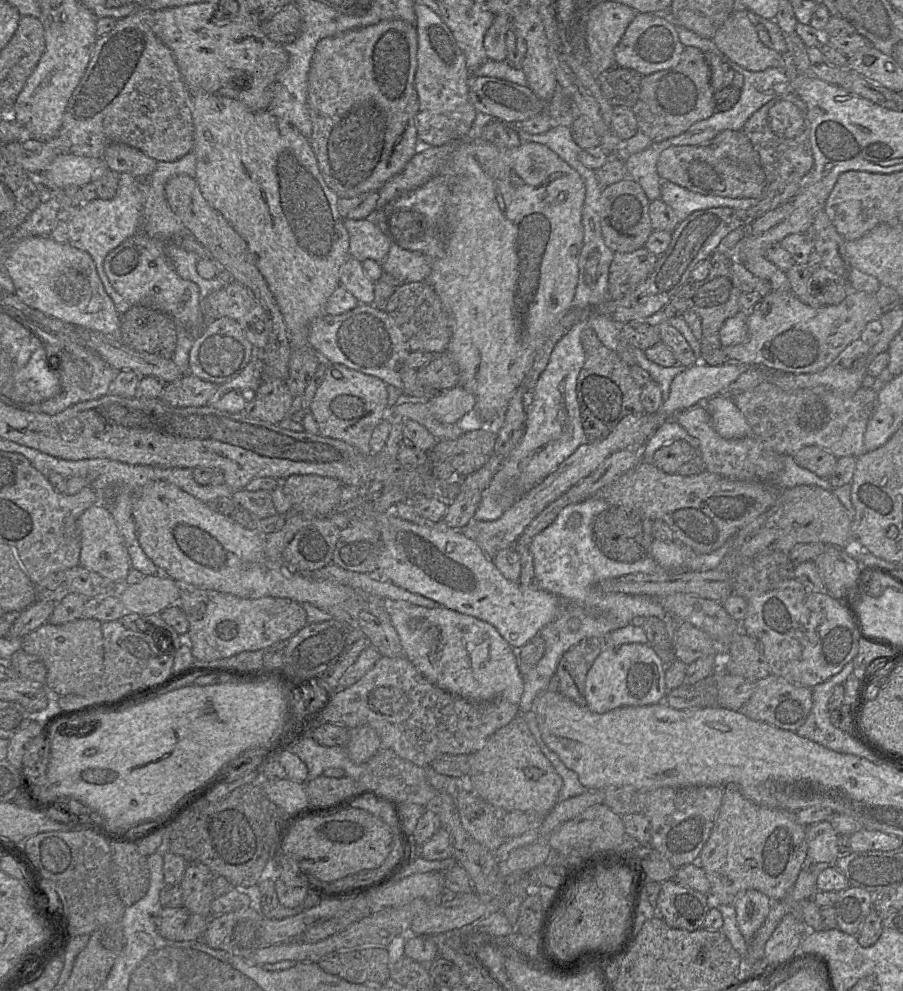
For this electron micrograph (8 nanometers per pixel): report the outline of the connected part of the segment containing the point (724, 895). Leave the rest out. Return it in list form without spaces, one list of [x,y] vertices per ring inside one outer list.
[[[734,783],[723,786],[720,808],[697,861],[710,882],[707,895],[713,904],[733,904],[738,893],[748,889],[764,893],[772,902],[780,901],[787,895],[802,868],[808,864],[805,827],[796,821],[794,813],[756,805],[746,799]]]

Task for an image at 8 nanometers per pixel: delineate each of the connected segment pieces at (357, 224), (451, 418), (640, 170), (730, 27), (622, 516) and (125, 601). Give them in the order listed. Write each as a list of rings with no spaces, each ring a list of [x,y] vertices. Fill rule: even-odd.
[[[373,218],[344,219],[344,224],[349,234],[350,256],[360,262],[372,259],[380,263],[385,260],[392,242]]]
[[[458,385],[452,389],[433,394],[428,402],[432,415],[446,424],[457,423],[463,416],[474,410],[475,397]]]
[[[687,133],[674,136],[660,142],[652,142],[645,150],[624,155],[627,177],[637,182],[650,201],[660,199],[661,178],[657,172],[657,161],[660,153],[670,146],[683,146],[690,142]]]
[[[736,8],[711,40],[721,54],[748,71],[784,68],[782,55],[759,40],[746,8]]]
[[[611,506],[593,522],[593,537],[609,559],[636,562],[651,557],[652,534],[645,534],[644,518],[637,511]]]
[[[158,572],[147,575],[137,584],[118,588],[118,596],[126,611],[142,616],[158,614],[167,607],[177,604],[181,584]]]

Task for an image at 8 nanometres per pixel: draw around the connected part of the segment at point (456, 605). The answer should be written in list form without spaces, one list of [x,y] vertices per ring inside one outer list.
[[[391,512],[377,513],[375,524],[382,539],[377,576],[412,593],[429,598],[441,607],[491,624],[514,650],[523,647],[538,635],[563,608],[563,601],[558,596],[542,589],[528,589],[519,582],[506,579],[492,559],[487,557],[478,544],[467,537],[461,529],[450,528],[443,521],[420,525],[403,520]]]

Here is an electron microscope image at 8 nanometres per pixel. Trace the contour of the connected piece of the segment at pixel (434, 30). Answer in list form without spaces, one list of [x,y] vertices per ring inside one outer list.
[[[414,3],[414,12],[417,32],[415,88],[419,100],[417,137],[421,146],[442,146],[464,139],[473,125],[477,111],[469,97],[467,79],[470,72],[462,50],[442,19],[423,4]]]

